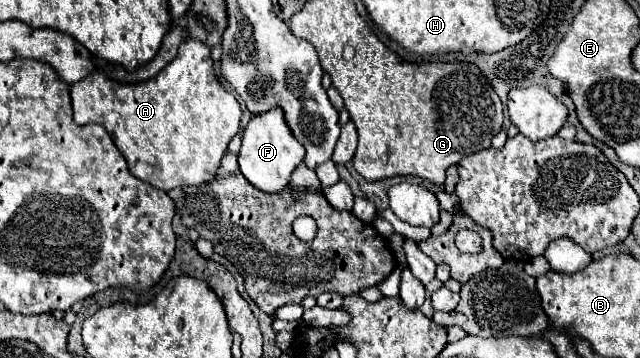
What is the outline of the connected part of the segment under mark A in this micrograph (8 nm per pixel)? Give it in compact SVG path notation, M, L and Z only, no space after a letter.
M180 43L176 59L148 81L126 85L106 77L104 73L92 73L70 87L70 97L74 121L78 125L98 123L106 127L114 145L124 153L130 173L162 191L212 181L216 177L222 155L226 153L228 141L240 131L242 119L242 107L236 95L228 93L216 79L210 47L202 43Z

